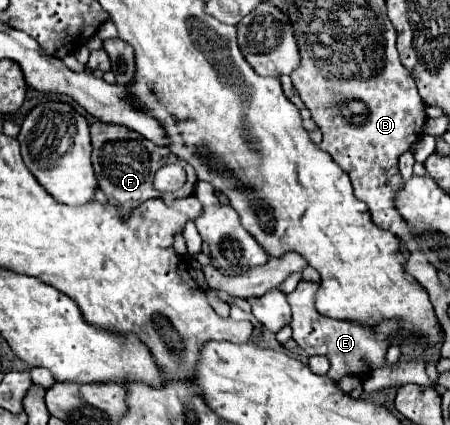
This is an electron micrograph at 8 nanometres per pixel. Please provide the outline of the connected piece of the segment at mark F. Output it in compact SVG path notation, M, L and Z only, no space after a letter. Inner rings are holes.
M92 123L90 125L90 139L92 139L92 163L94 163L94 171L96 171L96 177L98 177L98 185L100 189L104 191L104 195L108 197L110 205L116 205L120 207L120 213L122 217L128 217L130 211L148 201L148 199L158 199L158 197L164 197L166 203L172 203L176 201L178 197L184 199L184 197L190 197L192 191L194 191L194 185L198 181L196 177L196 171L182 159L178 159L168 147L158 147L154 145L152 141L146 141L140 133L134 133L126 127L120 127L120 125L106 125L106 123ZM168 163L178 163L186 169L188 173L188 181L182 189L178 189L178 193L174 193L174 199L170 199L168 195L164 193L158 193L154 191L152 187L152 179L156 175L156 171Z

